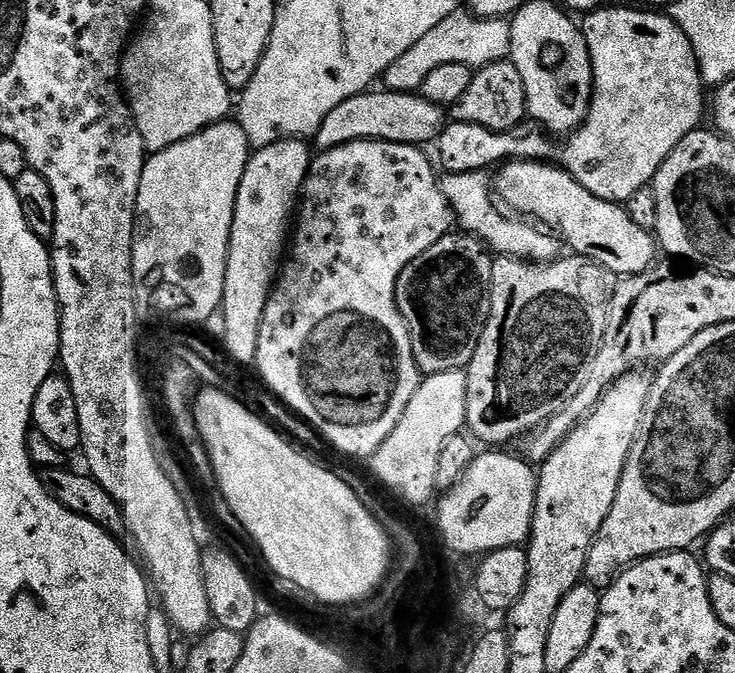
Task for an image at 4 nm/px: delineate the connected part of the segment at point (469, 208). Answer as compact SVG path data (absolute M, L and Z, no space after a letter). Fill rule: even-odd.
M484 172L448 174L443 177L444 196L448 200L449 207L452 208L455 223L465 233L477 236L479 240L484 241L493 253L500 256L514 256L517 260L529 262L551 262L557 259L561 255L562 244L555 235L545 234L535 223L524 218L503 220L500 217L501 209L494 199L493 185L489 177L488 180L486 177ZM543 234L548 236L543 236Z

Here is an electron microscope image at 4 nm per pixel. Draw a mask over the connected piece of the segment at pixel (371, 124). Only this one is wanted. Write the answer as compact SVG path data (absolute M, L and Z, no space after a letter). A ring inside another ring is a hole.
M369 90L358 94L354 98L346 98L346 102L342 102L342 106L330 110L330 114L326 114L324 121L318 126L314 137L314 144L317 144L315 144L315 147L320 152L329 152L331 148L337 148L355 140L385 140L386 142L398 142L399 144L428 146L440 135L440 131L443 130L446 123L445 109L441 105L430 102L425 96L416 92L376 91Z

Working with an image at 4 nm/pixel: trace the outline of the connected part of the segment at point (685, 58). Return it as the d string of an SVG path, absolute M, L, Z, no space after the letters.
M601 6L583 17L582 31L592 63L592 101L588 107L584 123L571 133L565 139L568 141L561 146L558 164L564 171L569 172L581 186L590 190L590 194L594 194L594 198L602 198L609 200L612 204L623 205L632 195L638 194L638 190L649 187L655 181L662 162L666 162L666 158L674 150L674 146L678 146L678 142L682 142L682 138L686 138L686 134L697 131L701 127L700 119L706 116L706 96L704 100L706 85L700 76L700 67L696 61L694 50L690 46L690 38L686 38L686 34L682 34L682 30L663 11L643 12L640 8L607 8L607 6Z

